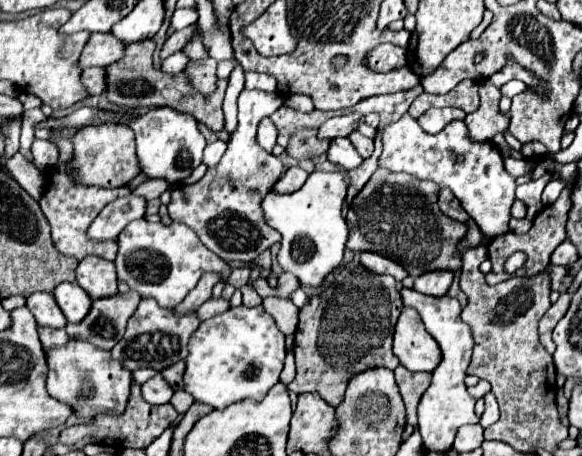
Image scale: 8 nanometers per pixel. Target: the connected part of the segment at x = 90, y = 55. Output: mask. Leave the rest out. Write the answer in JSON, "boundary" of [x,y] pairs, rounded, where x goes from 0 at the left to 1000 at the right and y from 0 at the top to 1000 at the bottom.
{"boundary":[[[156,75],[153,92],[146,96],[136,145],[156,149],[156,145],[187,145],[191,136],[201,136],[211,123],[211,92],[194,83],[191,75]]]}

